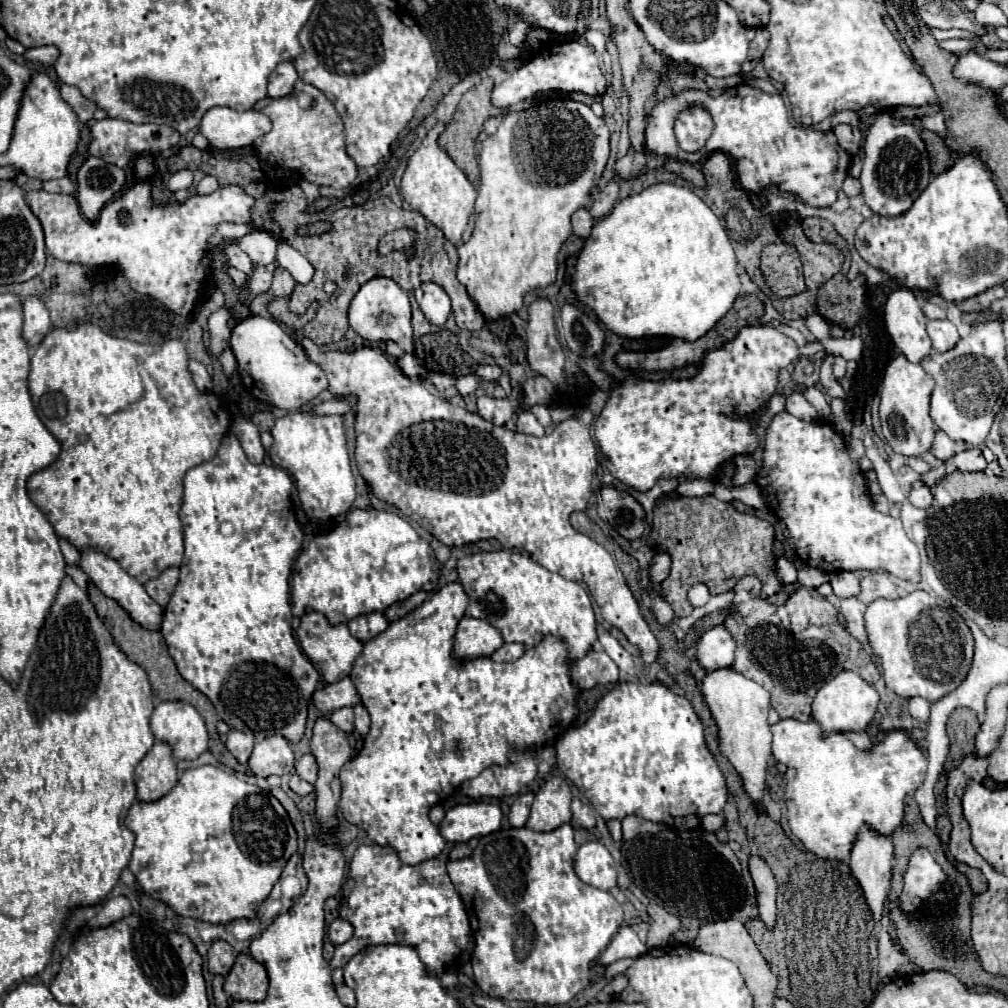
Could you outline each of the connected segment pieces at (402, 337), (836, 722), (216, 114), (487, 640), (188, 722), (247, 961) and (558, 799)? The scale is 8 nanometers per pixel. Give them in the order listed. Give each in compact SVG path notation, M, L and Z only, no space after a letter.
M372 278L368 280L358 294L354 296L350 310L348 310L348 320L350 326L354 328L356 334L370 342L380 342L380 340L394 340L400 344L406 352L414 350L414 338L412 338L412 306L408 300L408 294L392 280L392 278Z
M842 670L836 678L832 678L826 686L818 690L812 702L812 720L816 720L824 734L830 732L860 732L866 730L876 714L876 704L880 696L878 692L864 682L858 674Z
M210 108L200 122L200 134L218 150L250 146L256 138L270 132L270 128L270 120L256 110L236 112L230 108Z
M464 616L456 628L452 656L460 662L476 660L482 656L492 656L492 652L502 644L502 636L488 622L478 622L476 618Z
M160 702L150 716L150 730L158 742L170 746L172 756L178 760L194 760L208 750L208 732L198 710L186 702Z
M238 954L236 962L226 976L224 992L234 1000L262 1002L268 990L268 974L262 964L258 964L248 954Z
M546 776L544 784L538 788L530 818L526 820L526 828L536 832L550 832L572 820L570 812L570 786L562 776Z

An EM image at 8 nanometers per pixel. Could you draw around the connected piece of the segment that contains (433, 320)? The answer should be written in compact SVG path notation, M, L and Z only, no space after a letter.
M424 282L414 290L416 302L424 312L426 320L434 326L444 326L450 314L450 298L448 294L434 282Z

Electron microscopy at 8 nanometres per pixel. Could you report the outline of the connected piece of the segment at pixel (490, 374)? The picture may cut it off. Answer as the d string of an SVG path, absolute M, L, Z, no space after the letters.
M480 366L476 370L476 374L484 380L484 382L496 382L502 374L504 374L504 368L500 366Z

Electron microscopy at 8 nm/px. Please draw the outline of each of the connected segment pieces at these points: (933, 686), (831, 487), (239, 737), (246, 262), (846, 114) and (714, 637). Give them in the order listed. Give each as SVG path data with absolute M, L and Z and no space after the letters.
M914 590L896 600L872 602L864 622L874 658L876 662L880 658L882 664L886 688L902 698L922 696L936 702L956 690L972 666L974 638L964 618L948 602L924 590Z
M788 412L774 416L764 442L764 468L758 474L758 486L768 494L770 508L788 526L794 550L804 564L824 572L836 570L886 570L902 580L920 582L918 546L906 536L900 520L878 512L872 506L864 476L846 452L845 440L824 422L802 422Z
M230 730L226 748L230 750L230 754L240 764L246 764L248 762L250 754L252 754L252 746L254 746L254 738L250 734L244 734L244 732L238 732L238 730Z
M230 242L230 244L226 244L226 248L224 248L222 252L224 252L224 256L228 258L228 264L230 264L230 266L234 266L234 268L246 272L246 274L252 274L252 262L250 262L248 254L244 254L244 252L238 248L238 244Z
M854 110L838 112L838 114L834 114L834 118L832 118L832 126L838 126L838 124L852 124L852 126L856 126L858 122L860 122L860 116L858 116Z
M726 626L710 628L698 644L698 662L704 670L716 670L718 666L732 666L736 642Z

